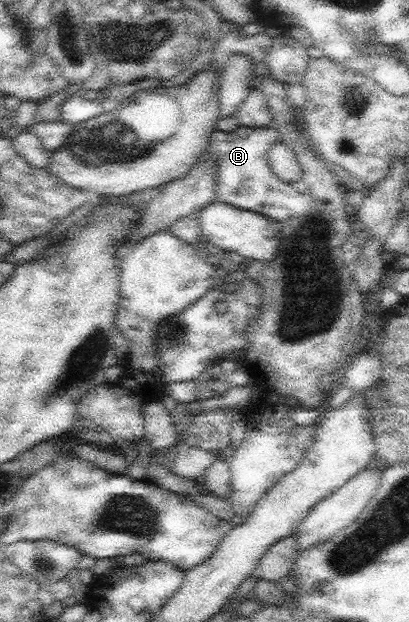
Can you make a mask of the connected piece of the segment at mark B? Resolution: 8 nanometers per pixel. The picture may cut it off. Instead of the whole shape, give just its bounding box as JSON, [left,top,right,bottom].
[205,125,314,223]

